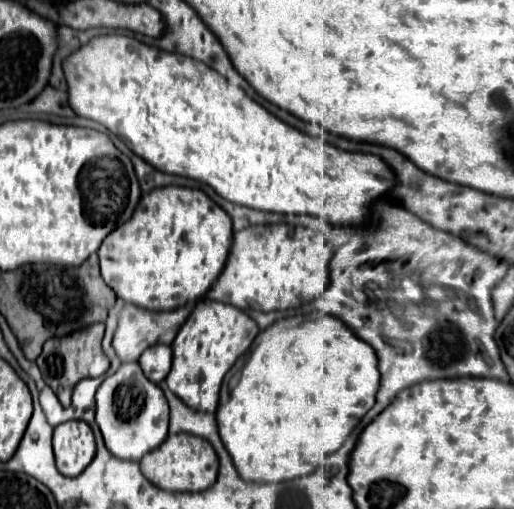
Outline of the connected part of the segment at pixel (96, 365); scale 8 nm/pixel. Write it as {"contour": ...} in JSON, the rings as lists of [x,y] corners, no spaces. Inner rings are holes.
{"contour":[[[93,323],[81,331],[75,331],[65,337],[51,337],[43,345],[43,353],[37,357],[37,365],[41,369],[43,381],[55,391],[59,397],[61,405],[67,407],[71,405],[71,393],[73,387],[85,379],[85,377],[101,377],[109,369],[109,359],[105,357],[101,349],[101,339],[103,339],[105,323]]]}

